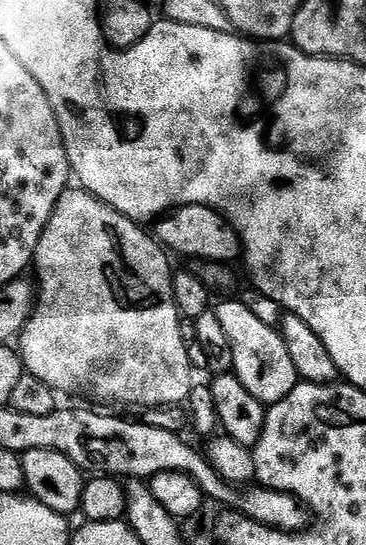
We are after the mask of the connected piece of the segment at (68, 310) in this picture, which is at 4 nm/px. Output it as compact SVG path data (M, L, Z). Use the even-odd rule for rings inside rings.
M78 186L67 187L66 193L56 202L52 218L36 246L36 254L32 265L38 271L36 279L37 303L29 322L24 326L16 348L22 358L22 367L29 375L40 378L40 382L59 393L91 392L104 400L115 400L118 404L143 404L146 408L158 408L161 404L178 404L189 401L192 381L190 381L190 352L186 349L186 340L182 337L182 324L178 307L174 301L172 282L175 269L170 268L171 257L167 249L158 243L149 231L146 232L141 223L130 220L116 209L109 208L103 200L97 200L90 192Z

